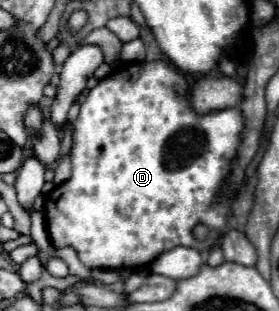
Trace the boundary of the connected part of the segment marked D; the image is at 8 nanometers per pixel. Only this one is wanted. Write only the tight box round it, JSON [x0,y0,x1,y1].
[44,61,244,271]

